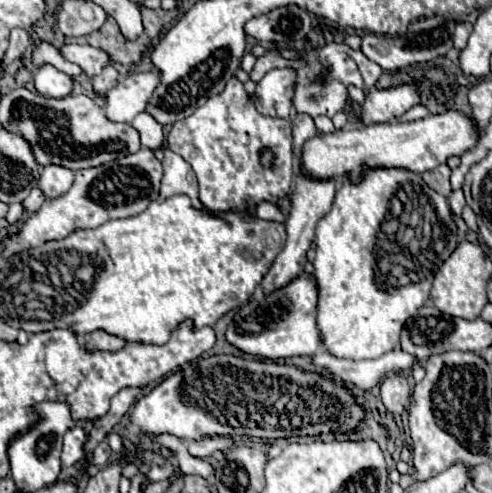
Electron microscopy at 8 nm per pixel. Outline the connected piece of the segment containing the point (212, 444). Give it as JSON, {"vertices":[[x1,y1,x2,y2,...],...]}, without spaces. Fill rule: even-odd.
{"vertices":[[206,437,202,441,192,441,188,447,190,447,190,453,194,457,200,457,200,459,206,459,210,457,216,449,224,451,224,449,230,449,234,445,234,437]]}

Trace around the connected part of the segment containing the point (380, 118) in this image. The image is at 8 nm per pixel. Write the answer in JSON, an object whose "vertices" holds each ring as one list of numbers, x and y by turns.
{"vertices":[[400,85,390,89,374,89,366,95,364,105,360,107,360,117,366,123,384,123,398,119,404,111,418,103,416,85]]}

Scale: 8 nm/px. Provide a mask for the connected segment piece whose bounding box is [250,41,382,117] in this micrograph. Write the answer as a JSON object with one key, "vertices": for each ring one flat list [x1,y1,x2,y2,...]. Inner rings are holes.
{"vertices":[[326,43,324,47,306,47,302,51,298,51,298,59,284,59,280,55,278,49,270,49,266,55,256,59,254,69,250,71,250,79,254,83,258,83,270,69,274,67,290,67,296,71,296,85,294,85,294,97,292,97,292,105,296,107,298,113,306,113,310,117,318,117,318,115,328,115,334,117,336,113,336,97,338,97,338,87,344,85,356,85,364,91,370,91,378,77,382,75,382,67,374,61,370,61,362,51,354,51,350,49,346,43],[322,97,326,99,322,103]]}

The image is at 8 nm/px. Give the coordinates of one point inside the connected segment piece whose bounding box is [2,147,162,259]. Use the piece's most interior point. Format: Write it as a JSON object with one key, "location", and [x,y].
{"location":[124,188]}

